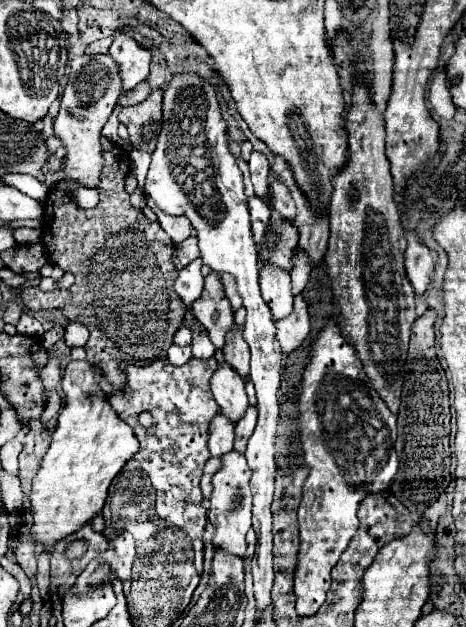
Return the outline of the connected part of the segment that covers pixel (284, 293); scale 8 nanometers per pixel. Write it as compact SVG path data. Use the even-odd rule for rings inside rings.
M261 262L259 284L261 284L263 300L269 304L273 312L273 320L287 316L293 310L291 280L283 268L273 266L271 262Z

